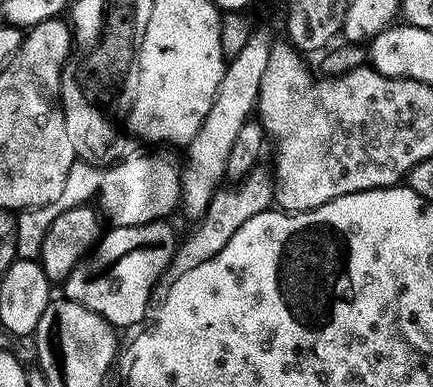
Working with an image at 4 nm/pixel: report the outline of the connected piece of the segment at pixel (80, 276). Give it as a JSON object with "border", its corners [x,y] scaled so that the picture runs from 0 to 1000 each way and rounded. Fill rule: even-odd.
{"border":[[[372,566],[335,581],[270,581],[252,589],[222,625],[222,641],[157,703],[155,721],[143,731],[145,765],[171,783],[189,783],[189,793],[208,793],[208,804],[236,814],[236,824],[252,829],[261,845],[319,837],[333,806],[346,798],[349,744],[406,654],[411,607],[406,612],[388,576]]]}

